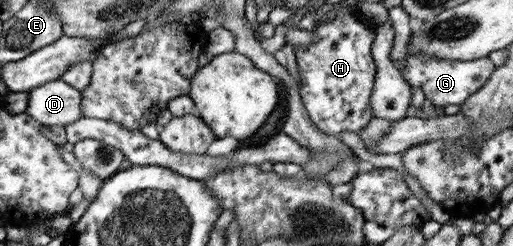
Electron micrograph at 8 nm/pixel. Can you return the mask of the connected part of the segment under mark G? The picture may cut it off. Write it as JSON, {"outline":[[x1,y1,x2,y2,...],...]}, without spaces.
{"outline":[[410,37,405,55,405,68,401,71,403,78,411,87,420,87,426,96,426,101,434,106,460,105,462,106,470,95,474,95,492,75,496,69,489,56,473,59,472,61,448,61,424,52,415,52,415,43]]}

